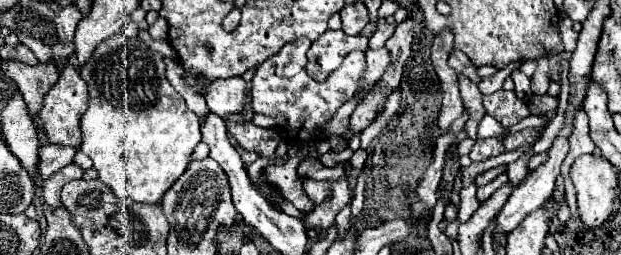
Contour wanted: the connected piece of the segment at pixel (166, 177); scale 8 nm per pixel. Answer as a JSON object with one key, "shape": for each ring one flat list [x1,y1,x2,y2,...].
{"shape":[[119,33,109,41,103,41,79,73,89,85,89,107,81,117,83,143,79,149,91,157,93,167,99,173,97,177,109,189,113,189,117,197,129,197,137,203,159,205,165,191,189,165,193,147,201,141,199,117,187,109,185,99,167,81,161,53,147,47,139,37,125,39]]}

